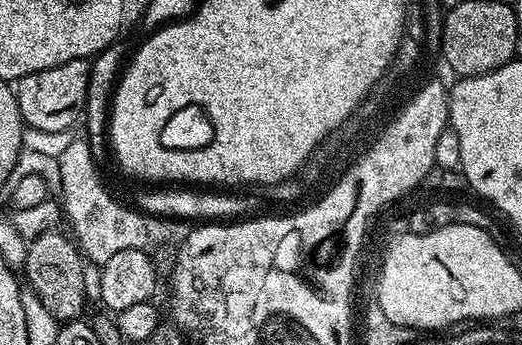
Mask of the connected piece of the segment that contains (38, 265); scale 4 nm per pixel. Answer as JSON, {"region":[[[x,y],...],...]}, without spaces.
{"region":[[[60,230],[45,231],[35,237],[25,248],[25,265],[23,274],[26,275],[27,285],[43,301],[44,307],[59,321],[76,319],[85,307],[86,260],[83,258],[78,245],[68,234],[60,235]]]}

